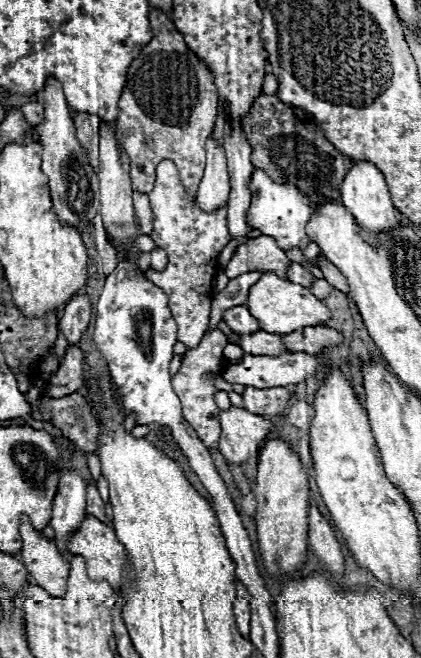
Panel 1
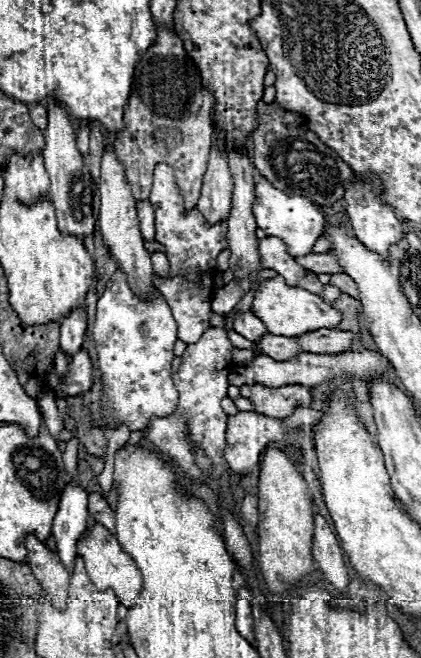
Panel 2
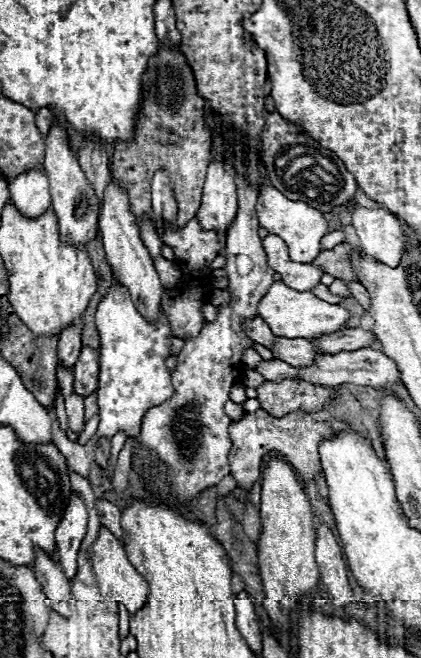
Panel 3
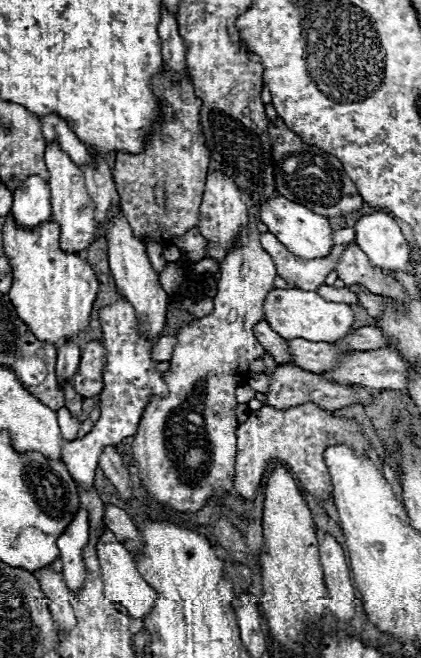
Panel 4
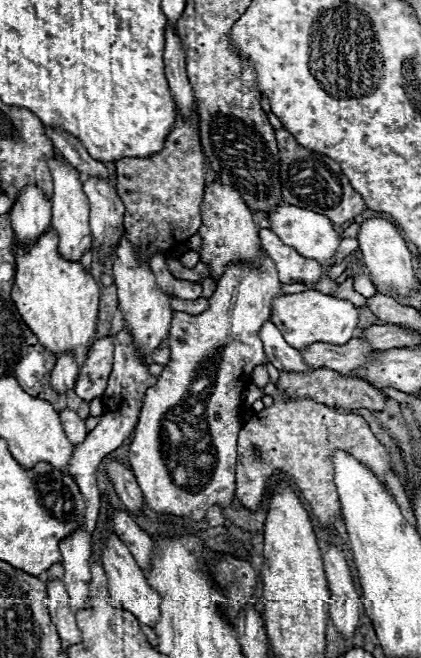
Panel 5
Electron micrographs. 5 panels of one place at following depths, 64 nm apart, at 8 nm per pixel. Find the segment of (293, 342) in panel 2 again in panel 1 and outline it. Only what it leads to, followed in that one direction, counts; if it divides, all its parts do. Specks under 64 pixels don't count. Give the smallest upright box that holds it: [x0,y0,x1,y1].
[238,332,288,356]

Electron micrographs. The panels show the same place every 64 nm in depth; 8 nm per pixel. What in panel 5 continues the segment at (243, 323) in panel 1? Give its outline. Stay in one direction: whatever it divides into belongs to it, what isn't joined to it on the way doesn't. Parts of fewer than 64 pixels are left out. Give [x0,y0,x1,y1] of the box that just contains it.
[260,320,314,372]

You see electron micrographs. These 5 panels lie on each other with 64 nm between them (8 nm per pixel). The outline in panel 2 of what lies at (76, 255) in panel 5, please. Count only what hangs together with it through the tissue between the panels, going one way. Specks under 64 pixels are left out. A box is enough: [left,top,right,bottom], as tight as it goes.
[42,100,100,238]

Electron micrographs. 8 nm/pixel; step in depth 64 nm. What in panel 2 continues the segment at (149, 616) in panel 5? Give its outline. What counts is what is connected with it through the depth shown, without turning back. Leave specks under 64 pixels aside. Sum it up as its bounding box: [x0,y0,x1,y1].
[78,524,144,608]

